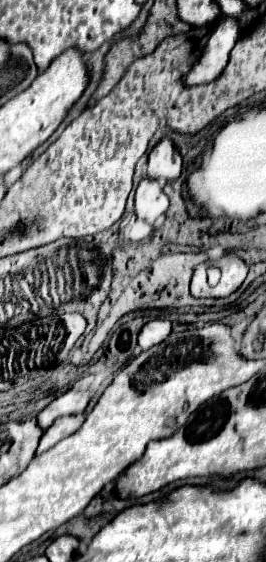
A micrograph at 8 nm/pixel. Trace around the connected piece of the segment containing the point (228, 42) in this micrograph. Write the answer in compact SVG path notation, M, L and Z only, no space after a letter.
M223 17L213 29L201 59L195 63L193 71L185 77L185 83L199 85L217 79L217 75L221 75L221 69L225 69L225 63L229 61L229 51L237 43L239 35L241 35L239 21L233 17Z

